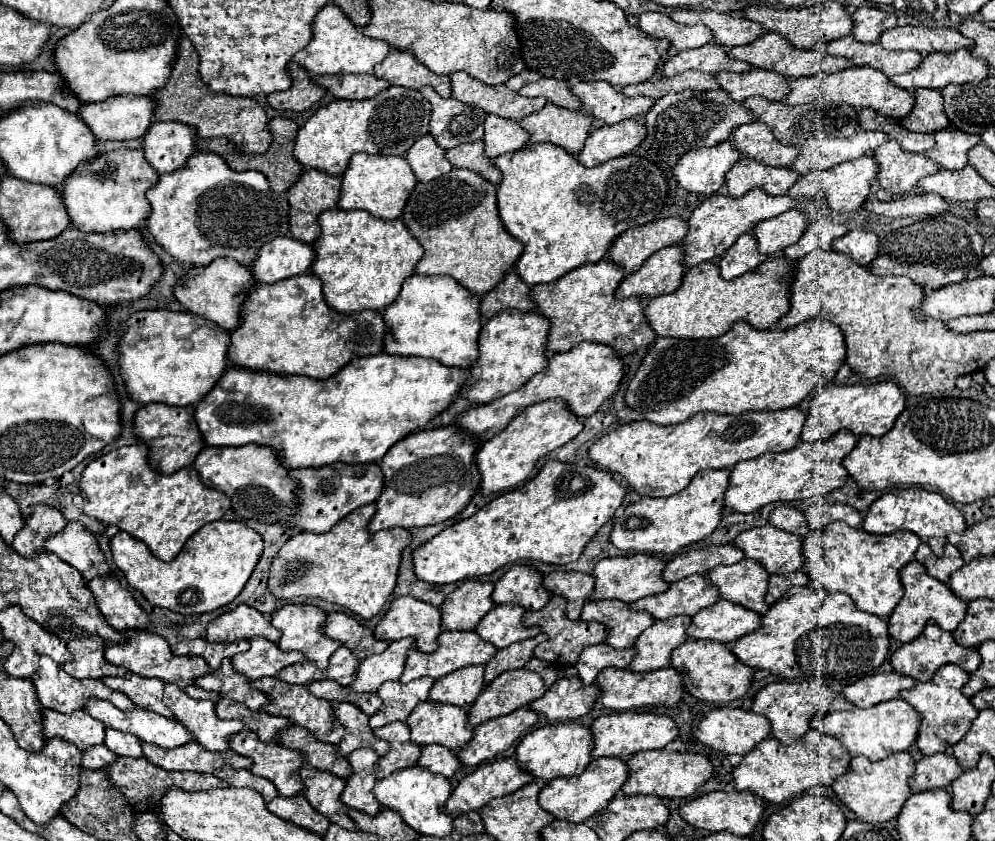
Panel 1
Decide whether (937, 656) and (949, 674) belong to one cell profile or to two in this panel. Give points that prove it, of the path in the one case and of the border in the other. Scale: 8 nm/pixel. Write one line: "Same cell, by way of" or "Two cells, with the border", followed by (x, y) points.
Two cells, with the border (917, 682), (930, 681), (938, 672), (938, 669), (941, 669), (942, 665), (947, 664), (959, 665), (970, 674)

